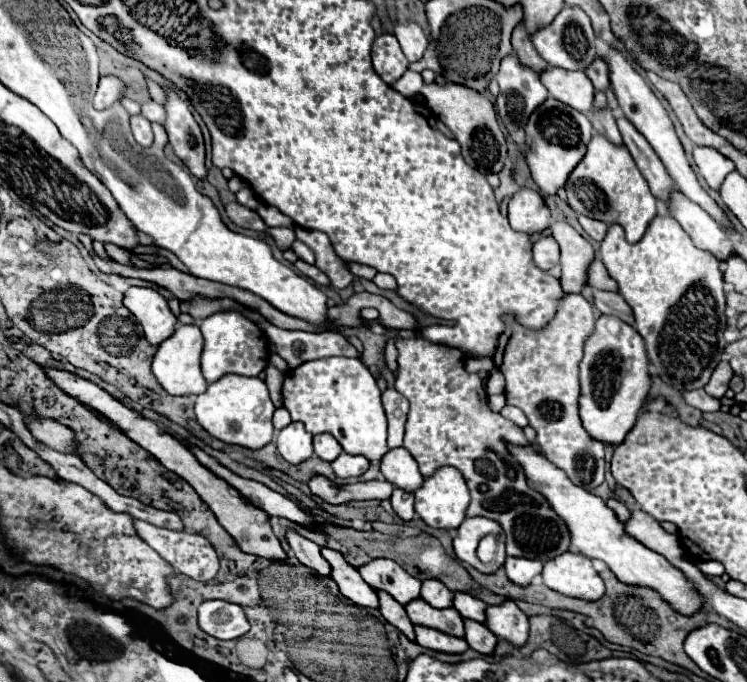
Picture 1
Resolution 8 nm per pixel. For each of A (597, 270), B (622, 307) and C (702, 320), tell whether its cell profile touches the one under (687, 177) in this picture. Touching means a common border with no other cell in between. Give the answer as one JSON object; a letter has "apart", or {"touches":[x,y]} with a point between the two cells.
{"A":"apart","B":"apart","C":"apart"}

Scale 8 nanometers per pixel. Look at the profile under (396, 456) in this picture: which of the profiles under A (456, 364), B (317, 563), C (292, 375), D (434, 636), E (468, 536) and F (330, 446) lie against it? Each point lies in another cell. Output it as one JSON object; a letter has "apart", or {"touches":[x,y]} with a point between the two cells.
{"A":{"touches":[414,459]},"B":"apart","C":{"touches":[382,455]},"D":"apart","E":"apart","F":"apart"}

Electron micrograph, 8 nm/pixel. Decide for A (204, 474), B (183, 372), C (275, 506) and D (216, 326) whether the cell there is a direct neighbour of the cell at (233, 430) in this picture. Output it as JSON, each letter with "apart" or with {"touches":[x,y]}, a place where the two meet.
{"A":"apart","B":{"touches":[204,391]},"C":"apart","D":{"touches":[232,372]}}

